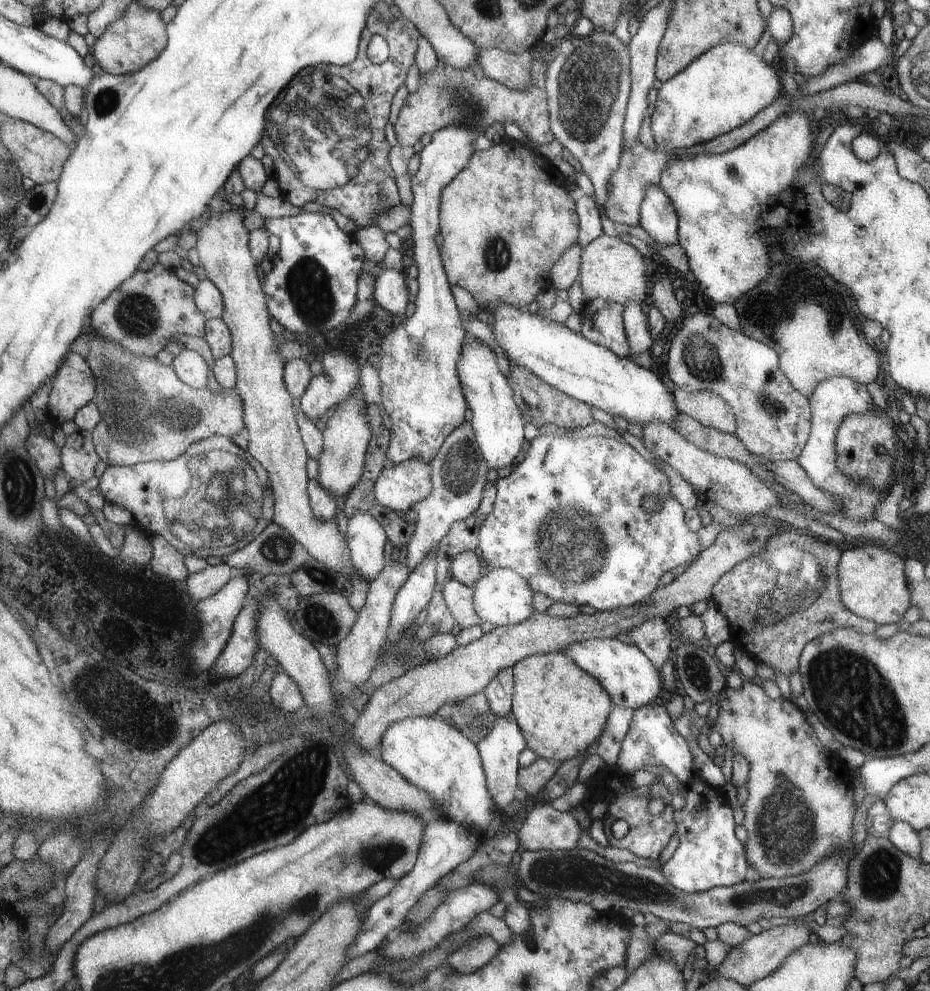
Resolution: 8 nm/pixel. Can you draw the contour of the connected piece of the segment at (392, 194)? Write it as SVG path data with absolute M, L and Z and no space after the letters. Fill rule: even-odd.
M374 10L372 15L369 17L365 31L363 31L361 35L360 48L357 53L357 60L354 60L354 63L342 67L321 63L315 67L307 67L302 71L302 76L299 74L298 77L294 77L290 81L290 88L284 88L284 90L282 90L282 96L278 96L278 100L274 100L274 108L271 107L268 112L266 112L266 132L264 133L264 138L262 140L265 154L270 155L272 159L274 159L274 165L276 168L273 177L278 182L278 185L280 185L281 196L287 202L290 202L290 204L296 206L297 208L304 208L310 202L319 203L320 205L324 205L326 207L331 207L333 210L337 210L346 218L354 221L354 223L359 227L368 227L369 225L374 225L373 218L378 213L382 214L383 219L387 218L386 212L388 212L390 208L401 203L401 197L396 183L396 178L389 162L389 151L391 146L387 142L386 138L384 138L384 134L382 134L382 138L374 138L374 140L370 142L372 138L371 126L372 128L380 128L380 130L386 126L386 120L388 120L388 112L390 112L390 102L392 102L392 96L394 96L394 94L396 94L396 90L398 90L398 88L404 84L406 72L408 72L408 68L412 66L412 62L414 62L414 54L417 54L416 50L418 50L420 47L420 39L422 36L417 26L414 25L412 21L407 20L405 17L394 18L392 16L392 22L389 24L383 20L380 20L380 17L381 15L377 10ZM374 34L380 34L380 36L382 36L386 42L388 42L389 47L388 60L378 65L373 64L370 61L370 58L366 56L368 42L370 42L370 38L372 38Z

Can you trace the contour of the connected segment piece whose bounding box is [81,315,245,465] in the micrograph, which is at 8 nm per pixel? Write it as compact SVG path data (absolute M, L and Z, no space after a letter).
M93 316L88 322L81 339L90 347L87 360L91 363L97 377L96 402L103 413L103 422L94 432L95 446L101 458L108 465L136 465L149 461L172 461L178 459L186 450L200 440L213 435L223 435L234 439L245 432L245 402L234 389L216 392L205 387L194 389L178 376L172 364L166 366L156 357L139 356L121 343L103 337L93 329Z

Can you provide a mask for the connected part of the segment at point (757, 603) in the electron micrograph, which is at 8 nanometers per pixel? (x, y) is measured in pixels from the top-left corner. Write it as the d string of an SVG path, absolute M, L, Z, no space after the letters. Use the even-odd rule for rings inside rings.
M783 527L752 558L730 568L712 588L710 600L726 616L731 626L730 642L733 647L744 650L757 663L764 663L775 672L790 677L799 671L801 653L818 636L842 628L873 634L881 626L853 614L843 603L839 588L840 561L840 550L836 546L812 538L812 534L806 531Z

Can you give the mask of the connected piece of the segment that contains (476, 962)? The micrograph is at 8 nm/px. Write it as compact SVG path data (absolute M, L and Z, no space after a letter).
M480 936L448 956L446 964L458 973L471 974L483 968L499 952L500 946L490 936Z

